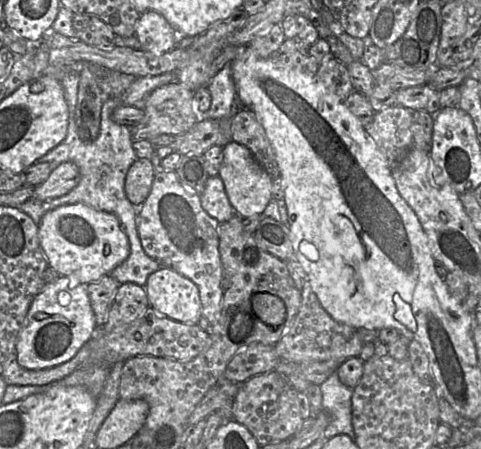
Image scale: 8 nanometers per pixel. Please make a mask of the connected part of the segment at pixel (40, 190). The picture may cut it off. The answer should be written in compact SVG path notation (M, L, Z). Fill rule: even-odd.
M73 162L59 164L42 184L34 187L31 199L46 201L63 196L77 186L80 172Z

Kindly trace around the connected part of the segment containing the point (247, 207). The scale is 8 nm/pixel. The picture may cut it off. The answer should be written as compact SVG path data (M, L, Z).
M233 140L223 147L223 159L218 175L224 183L226 194L235 213L241 217L261 214L272 198L272 179L269 174L256 161L247 147Z

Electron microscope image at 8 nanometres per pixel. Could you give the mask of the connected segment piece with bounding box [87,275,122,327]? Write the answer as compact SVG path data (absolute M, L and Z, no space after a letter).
M105 275L87 285L88 296L95 315L96 327L106 323L115 293L121 284L110 275Z

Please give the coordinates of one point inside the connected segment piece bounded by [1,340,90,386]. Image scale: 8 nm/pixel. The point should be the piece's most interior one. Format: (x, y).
(13, 374)

